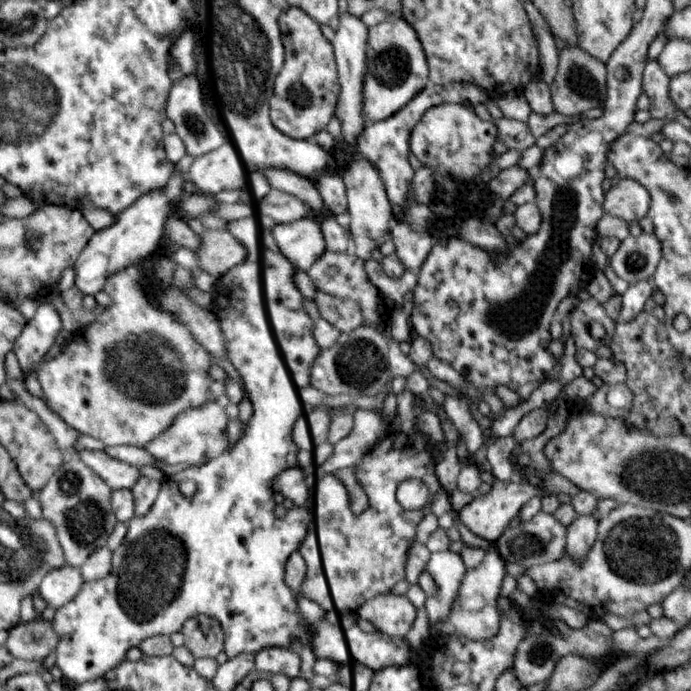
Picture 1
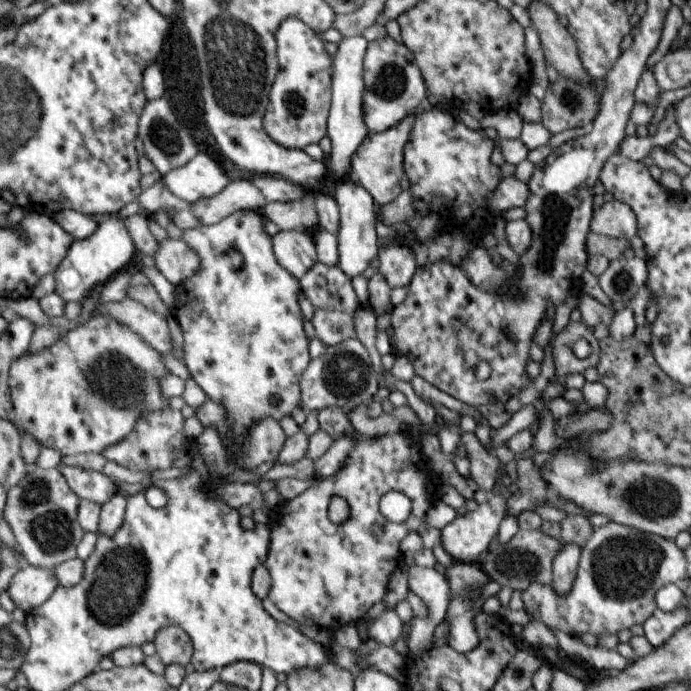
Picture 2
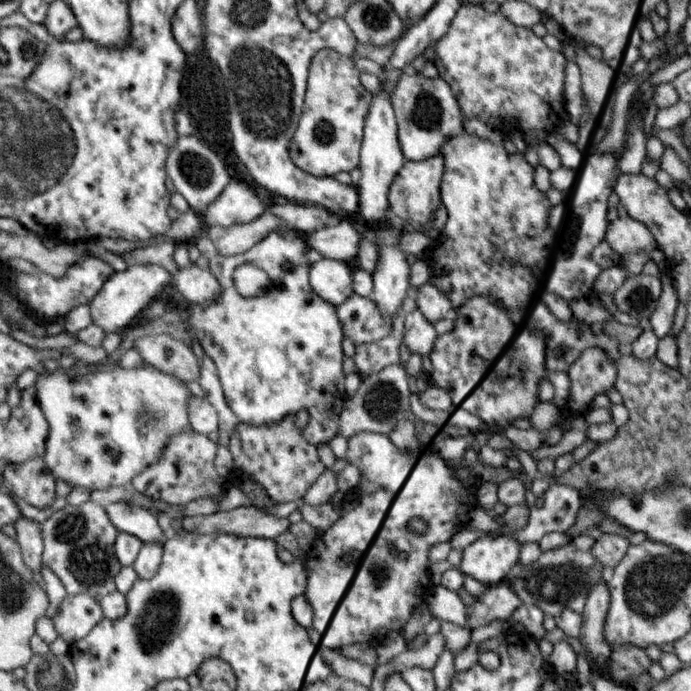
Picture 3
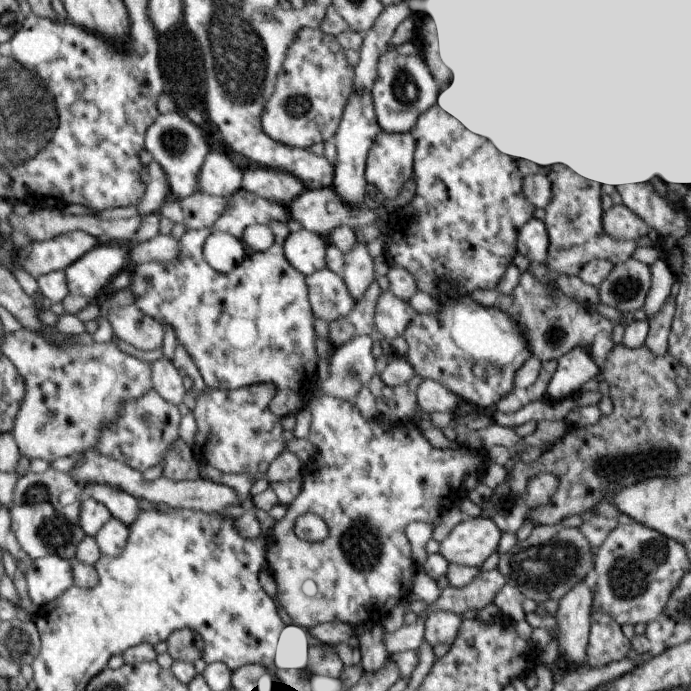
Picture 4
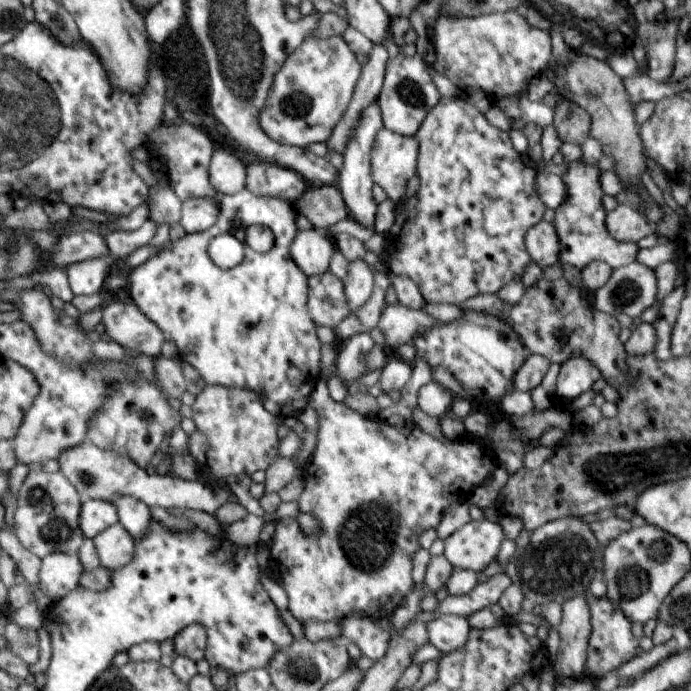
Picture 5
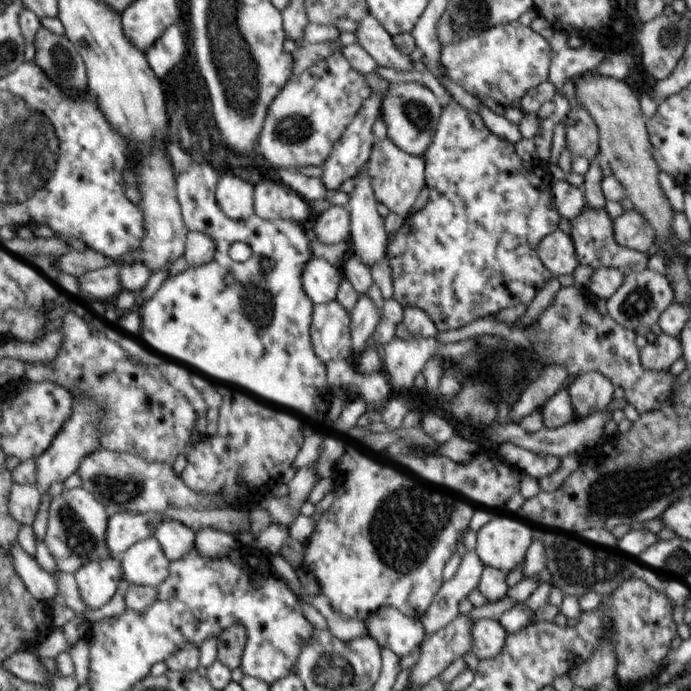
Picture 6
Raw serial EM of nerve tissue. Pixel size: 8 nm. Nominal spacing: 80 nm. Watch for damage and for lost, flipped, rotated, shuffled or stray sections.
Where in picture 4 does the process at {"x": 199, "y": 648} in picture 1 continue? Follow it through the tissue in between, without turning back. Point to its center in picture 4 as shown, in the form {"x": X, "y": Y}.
{"x": 185, "y": 645}

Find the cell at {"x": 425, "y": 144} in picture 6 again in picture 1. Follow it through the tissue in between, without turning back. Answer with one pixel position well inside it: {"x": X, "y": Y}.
{"x": 397, "y": 67}

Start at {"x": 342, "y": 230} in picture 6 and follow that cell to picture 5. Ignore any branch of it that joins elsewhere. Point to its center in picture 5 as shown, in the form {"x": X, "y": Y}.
{"x": 324, "y": 206}

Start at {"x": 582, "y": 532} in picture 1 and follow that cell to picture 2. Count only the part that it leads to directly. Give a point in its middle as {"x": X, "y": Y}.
{"x": 566, "y": 567}

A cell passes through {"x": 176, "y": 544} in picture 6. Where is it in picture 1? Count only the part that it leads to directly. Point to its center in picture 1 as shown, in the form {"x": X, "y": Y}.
{"x": 119, "y": 476}

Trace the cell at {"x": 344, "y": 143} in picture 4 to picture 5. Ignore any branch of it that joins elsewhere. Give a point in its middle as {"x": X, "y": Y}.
{"x": 355, "y": 182}

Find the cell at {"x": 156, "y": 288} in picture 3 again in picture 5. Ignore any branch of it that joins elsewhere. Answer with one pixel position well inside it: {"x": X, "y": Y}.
{"x": 86, "y": 277}

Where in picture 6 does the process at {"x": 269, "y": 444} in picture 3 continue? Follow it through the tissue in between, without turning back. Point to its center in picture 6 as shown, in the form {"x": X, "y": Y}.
{"x": 257, "y": 438}

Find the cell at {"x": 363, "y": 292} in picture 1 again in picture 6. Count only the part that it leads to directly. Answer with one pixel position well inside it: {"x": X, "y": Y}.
{"x": 330, "y": 328}

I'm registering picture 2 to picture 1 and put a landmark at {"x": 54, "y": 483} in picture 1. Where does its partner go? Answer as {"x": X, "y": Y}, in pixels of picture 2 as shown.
{"x": 21, "y": 490}

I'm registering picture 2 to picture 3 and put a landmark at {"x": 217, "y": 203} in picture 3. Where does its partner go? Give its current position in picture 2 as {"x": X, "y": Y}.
{"x": 190, "y": 174}

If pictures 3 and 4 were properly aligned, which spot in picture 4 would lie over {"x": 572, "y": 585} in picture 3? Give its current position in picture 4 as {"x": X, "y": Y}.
{"x": 548, "y": 567}

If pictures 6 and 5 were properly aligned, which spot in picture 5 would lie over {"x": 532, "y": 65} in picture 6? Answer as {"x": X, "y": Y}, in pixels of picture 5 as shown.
{"x": 532, "y": 57}

